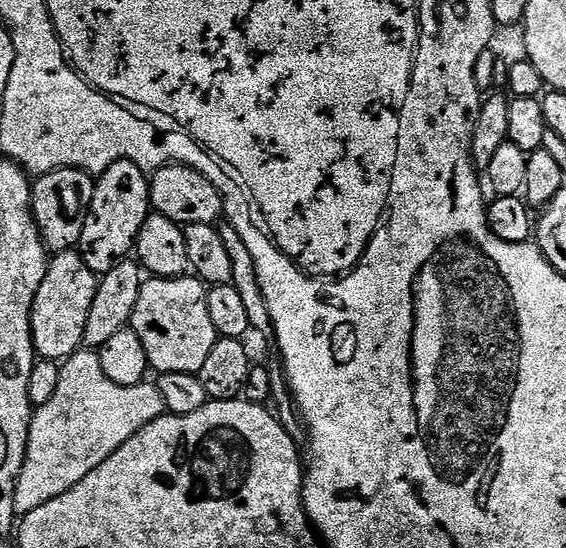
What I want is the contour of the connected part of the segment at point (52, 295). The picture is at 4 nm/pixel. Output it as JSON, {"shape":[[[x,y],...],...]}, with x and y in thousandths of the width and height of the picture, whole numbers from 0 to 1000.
{"shape":[[[117,458],[99,464],[88,474],[87,493],[62,538],[58,555],[58,641],[67,653],[108,662],[117,651],[145,635],[147,604],[154,597],[154,575],[161,568],[161,553],[168,546],[173,511],[173,500],[163,498],[154,487],[154,480],[147,480],[141,460]]]}

